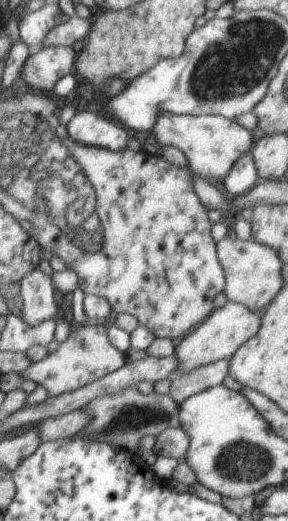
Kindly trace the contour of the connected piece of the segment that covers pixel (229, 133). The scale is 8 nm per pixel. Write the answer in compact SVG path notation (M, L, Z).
M163 113L152 130L151 140L159 146L172 146L180 150L189 163L190 170L205 179L222 180L230 173L239 157L252 154L254 146L250 131L236 121L219 115L176 115Z

